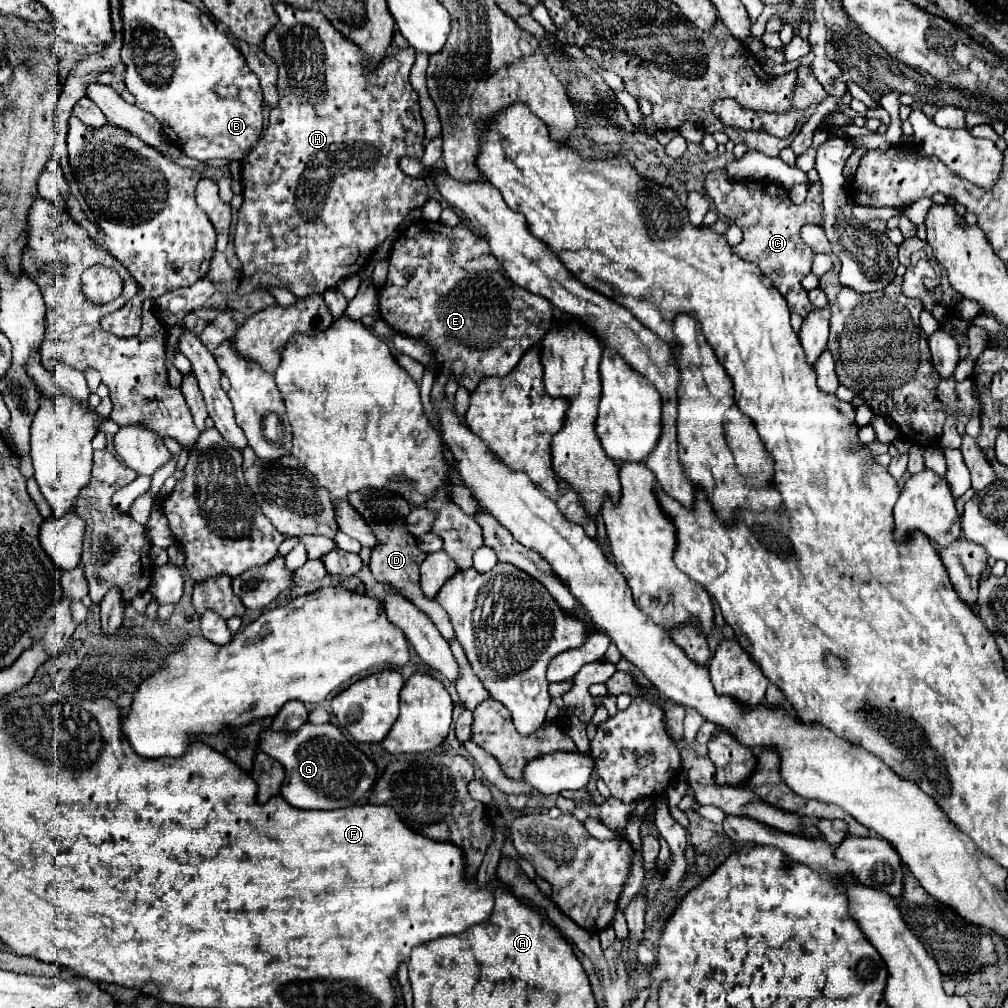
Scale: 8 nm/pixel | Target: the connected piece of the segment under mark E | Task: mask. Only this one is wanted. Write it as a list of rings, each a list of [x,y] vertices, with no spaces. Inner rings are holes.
[[[425,219],[421,221],[415,221],[411,223],[401,235],[399,239],[393,243],[391,247],[391,253],[389,253],[389,275],[387,275],[387,283],[385,287],[379,291],[379,307],[381,307],[381,317],[387,325],[391,325],[395,329],[395,333],[403,333],[403,335],[411,335],[411,337],[417,337],[421,339],[423,343],[427,343],[431,349],[433,349],[433,355],[435,355],[435,361],[439,365],[439,373],[441,375],[453,375],[457,377],[459,385],[463,385],[469,393],[475,391],[475,387],[479,385],[481,379],[485,377],[505,377],[517,363],[519,359],[523,357],[523,353],[531,347],[537,347],[539,341],[543,339],[543,335],[551,329],[551,323],[553,323],[553,307],[551,303],[545,299],[545,297],[539,297],[539,295],[533,295],[529,291],[525,291],[523,287],[517,287],[507,275],[505,275],[505,269],[501,267],[501,263],[491,255],[491,249],[489,249],[489,243],[477,235],[469,225],[465,223],[459,223],[455,227],[449,227],[449,225],[443,225],[443,223],[427,223]]]

